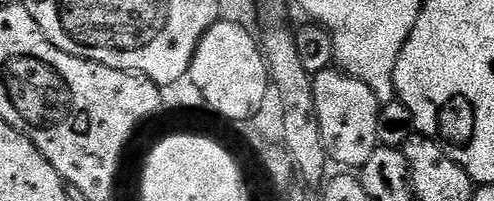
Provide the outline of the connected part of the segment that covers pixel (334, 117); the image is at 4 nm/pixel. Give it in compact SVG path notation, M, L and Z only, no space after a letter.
M330 66L314 75L315 110L318 112L319 130L322 131L323 146L328 159L335 165L342 164L345 170L360 170L375 154L379 147L377 131L379 130L379 110L382 101L371 94L371 86L359 82L359 78Z

